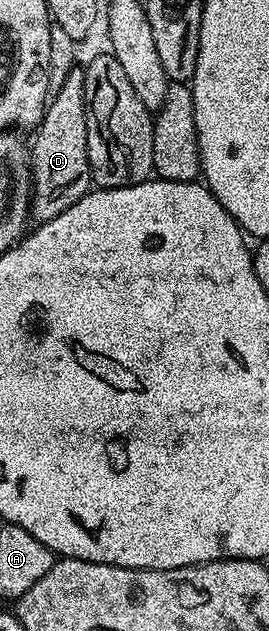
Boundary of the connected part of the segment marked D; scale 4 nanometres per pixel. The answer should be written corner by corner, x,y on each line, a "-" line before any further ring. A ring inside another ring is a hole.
77,68
66,76
62,88
51,95
44,107
44,118
35,127
36,139
30,142
32,164
32,193
34,201
30,211
37,223
49,222
54,216
66,212
93,185
92,169
88,159
88,105
86,104
86,80
83,69

